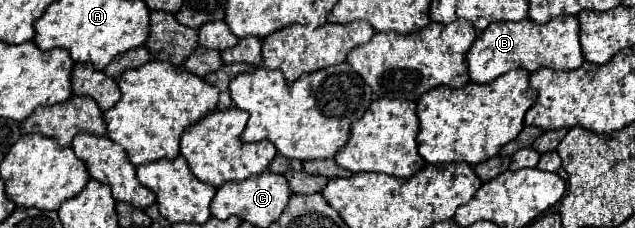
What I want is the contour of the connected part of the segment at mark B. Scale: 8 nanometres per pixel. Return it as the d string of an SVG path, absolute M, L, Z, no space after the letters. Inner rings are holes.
M556 17L554 21L540 25L534 23L532 19L524 19L524 21L500 21L500 23L490 23L486 31L482 31L476 41L472 43L470 51L468 51L468 73L470 73L470 81L474 83L492 83L496 77L508 73L510 69L528 69L528 71L536 71L540 67L550 67L556 71L568 71L568 69L578 69L584 63L584 53L580 47L580 23L576 17Z

